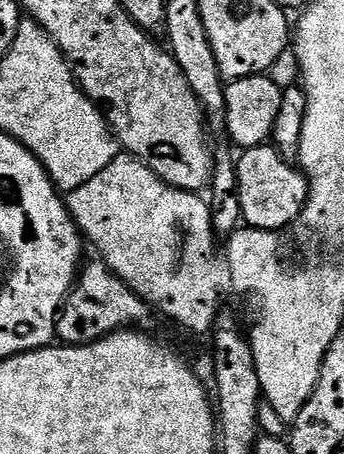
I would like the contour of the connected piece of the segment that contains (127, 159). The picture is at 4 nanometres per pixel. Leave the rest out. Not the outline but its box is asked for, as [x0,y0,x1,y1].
[66,155,232,335]

